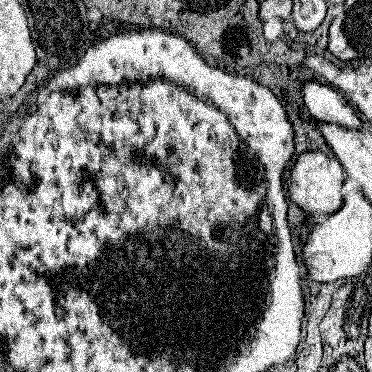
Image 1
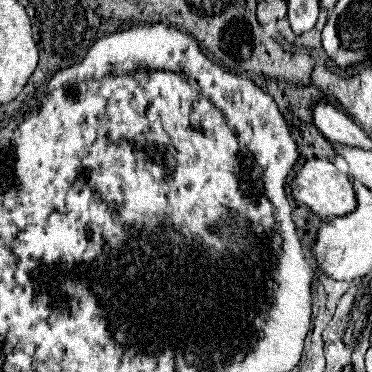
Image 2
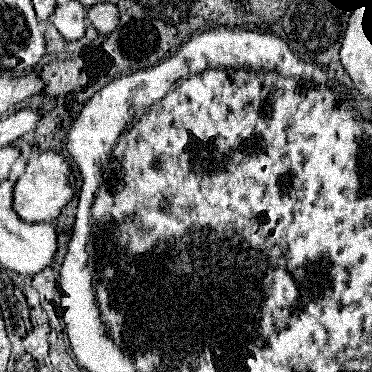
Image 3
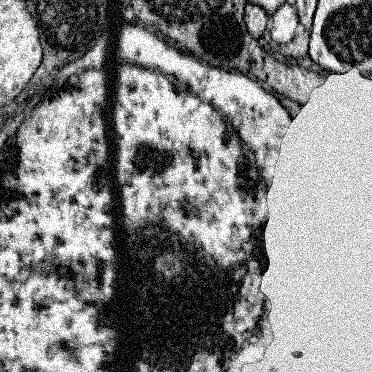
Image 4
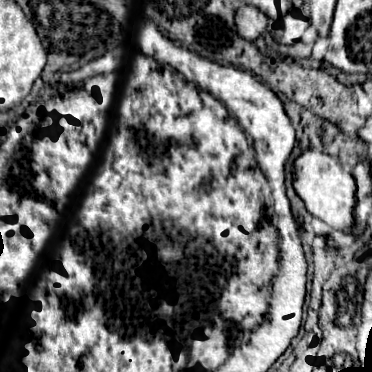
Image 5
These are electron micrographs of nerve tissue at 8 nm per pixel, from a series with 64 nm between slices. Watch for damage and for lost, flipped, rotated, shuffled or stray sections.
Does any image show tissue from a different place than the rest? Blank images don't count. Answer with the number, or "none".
none

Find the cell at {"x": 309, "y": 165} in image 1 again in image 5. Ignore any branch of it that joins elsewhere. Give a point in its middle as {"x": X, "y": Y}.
{"x": 328, "y": 192}

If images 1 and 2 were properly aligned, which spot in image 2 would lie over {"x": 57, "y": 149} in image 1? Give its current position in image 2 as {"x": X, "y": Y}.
{"x": 56, "y": 150}

